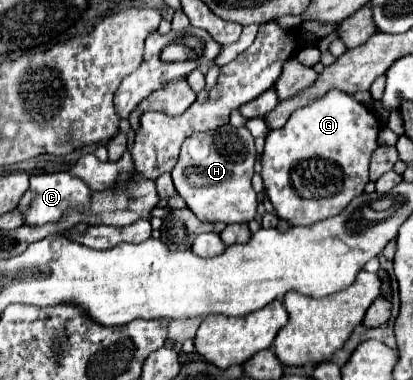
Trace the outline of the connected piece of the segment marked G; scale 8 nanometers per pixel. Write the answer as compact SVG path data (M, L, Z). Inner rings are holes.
M334 89L314 103L294 111L282 129L270 131L262 153L262 179L278 219L288 221L292 227L310 227L318 221L338 215L354 197L364 193L368 183L368 163L370 155L378 147L380 129L382 123L376 119L374 111L356 101L354 95Z

